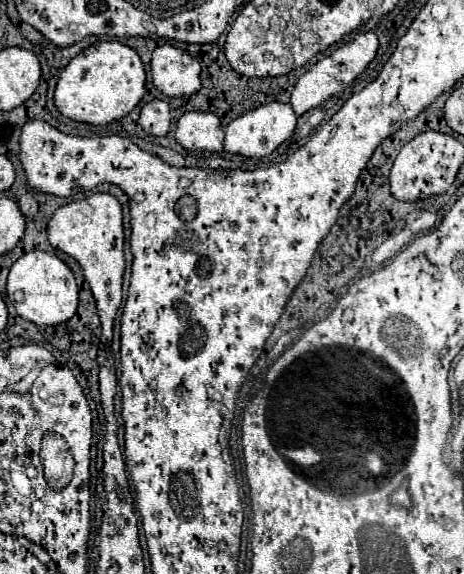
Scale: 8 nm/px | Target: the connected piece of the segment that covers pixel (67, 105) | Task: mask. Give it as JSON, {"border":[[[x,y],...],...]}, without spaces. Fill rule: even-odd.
{"border":[[[97,41],[83,49],[59,73],[55,87],[55,107],[61,115],[91,123],[107,125],[131,113],[145,95],[145,69],[139,55],[119,41]]]}

